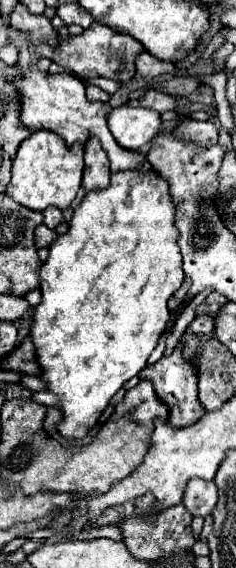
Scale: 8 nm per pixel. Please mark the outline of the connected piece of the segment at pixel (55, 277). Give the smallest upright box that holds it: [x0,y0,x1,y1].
[30,171,184,439]

